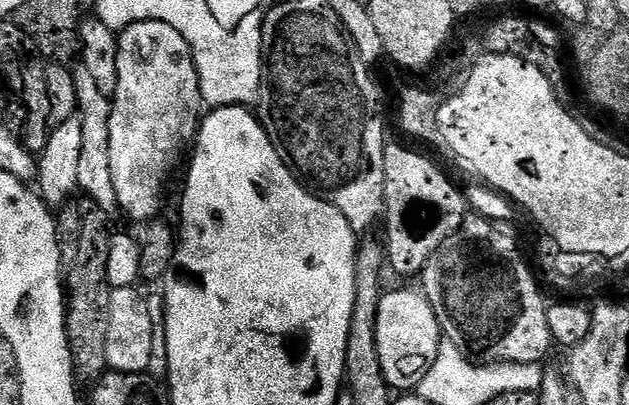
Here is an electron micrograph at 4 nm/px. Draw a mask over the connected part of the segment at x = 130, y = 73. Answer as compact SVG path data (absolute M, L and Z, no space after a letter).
M139 20L135 24L124 28L118 33L119 49L117 50L117 90L111 102L111 117L109 118L109 170L113 173L113 190L117 190L117 202L119 212L127 215L131 222L142 222L152 220L160 215L159 203L163 200L163 187L167 184L167 175L171 172L171 167L179 160L179 155L183 152L183 147L190 145L194 141L201 123L201 89L199 87L199 71L195 65L195 59L191 53L189 42L160 20Z

